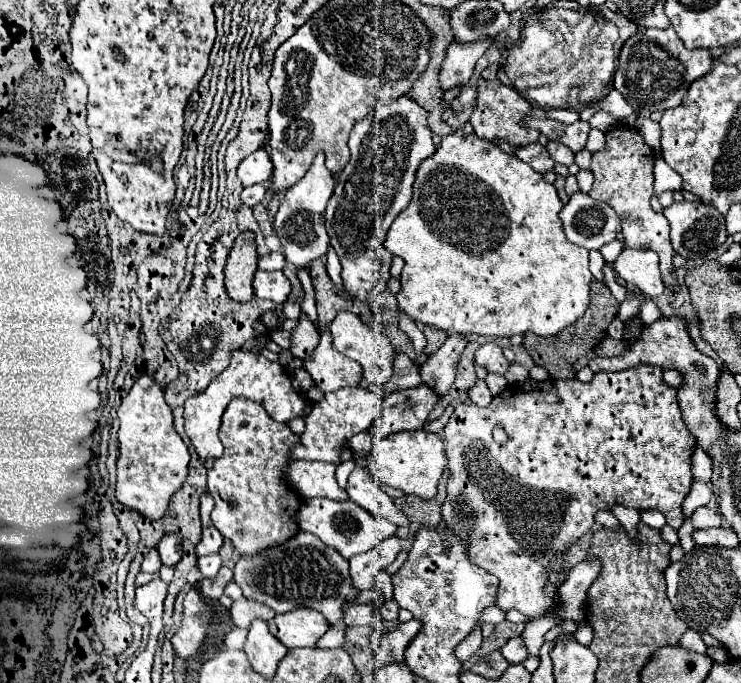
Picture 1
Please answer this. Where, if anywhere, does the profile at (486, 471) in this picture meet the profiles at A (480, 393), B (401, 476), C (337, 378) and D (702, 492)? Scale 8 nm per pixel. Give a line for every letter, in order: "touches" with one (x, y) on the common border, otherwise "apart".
A: touches (481, 406)
B: touches (444, 449)
C: apart
D: touches (685, 498)

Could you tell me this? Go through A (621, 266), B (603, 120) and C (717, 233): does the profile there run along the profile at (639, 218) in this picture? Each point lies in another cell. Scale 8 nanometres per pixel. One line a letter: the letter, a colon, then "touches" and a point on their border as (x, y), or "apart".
A: touches (658, 258)
B: touches (611, 128)
C: touches (669, 232)

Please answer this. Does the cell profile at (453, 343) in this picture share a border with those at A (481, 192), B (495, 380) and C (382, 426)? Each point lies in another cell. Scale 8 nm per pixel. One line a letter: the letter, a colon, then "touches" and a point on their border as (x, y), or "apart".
A: touches (458, 334)
B: apart
C: touches (432, 388)

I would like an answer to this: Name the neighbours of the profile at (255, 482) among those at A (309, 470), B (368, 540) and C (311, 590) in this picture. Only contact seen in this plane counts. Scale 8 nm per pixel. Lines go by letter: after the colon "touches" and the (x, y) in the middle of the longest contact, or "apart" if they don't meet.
A: touches (289, 484)
B: touches (296, 513)
C: touches (270, 547)

